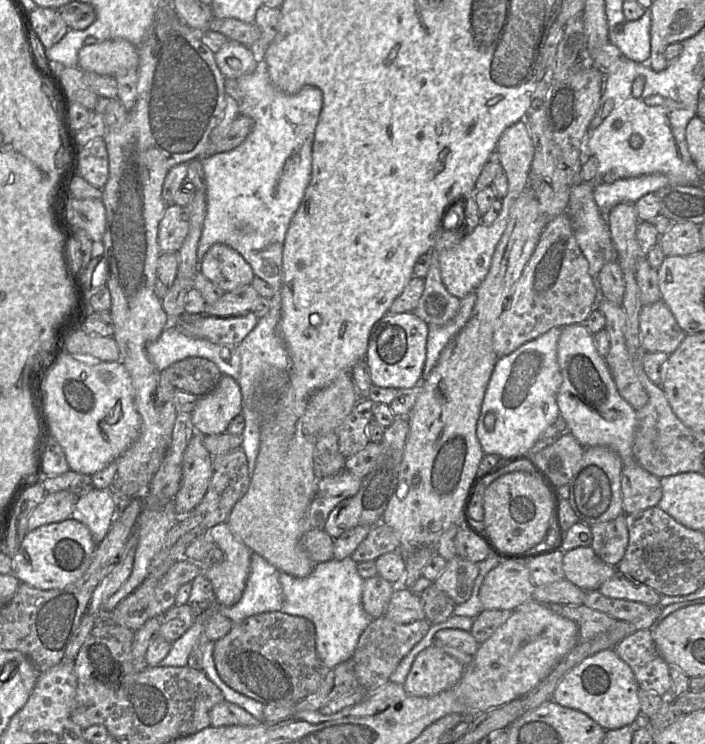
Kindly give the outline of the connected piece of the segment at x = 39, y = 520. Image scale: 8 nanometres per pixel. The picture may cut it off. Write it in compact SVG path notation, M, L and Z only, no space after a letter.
M64 490L47 493L43 502L34 509L30 516L28 531L70 518L78 498L77 495Z

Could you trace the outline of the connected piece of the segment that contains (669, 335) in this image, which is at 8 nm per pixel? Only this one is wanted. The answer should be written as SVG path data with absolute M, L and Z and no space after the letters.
M662 300L642 306L639 314L639 338L646 352L669 355L678 348L686 335Z

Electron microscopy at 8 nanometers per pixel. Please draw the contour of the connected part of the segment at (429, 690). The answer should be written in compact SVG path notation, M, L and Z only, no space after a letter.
M432 644L416 656L403 686L411 696L434 696L453 688L464 670L457 659Z

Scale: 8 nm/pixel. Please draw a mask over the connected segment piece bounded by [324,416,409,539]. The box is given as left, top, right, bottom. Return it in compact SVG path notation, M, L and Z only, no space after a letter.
M396 416L393 423L385 428L381 440L381 453L370 472L362 479L359 491L355 495L341 501L331 511L327 519L324 530L331 537L336 539L347 530L359 525L372 527L383 522L384 512L397 485L408 433L409 421L407 416Z

